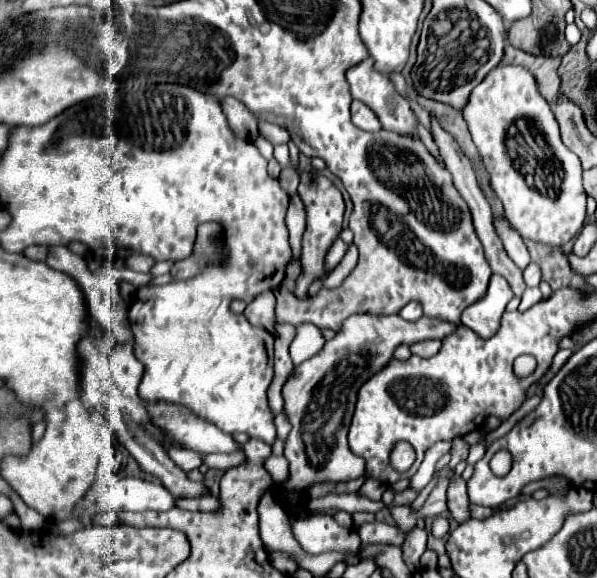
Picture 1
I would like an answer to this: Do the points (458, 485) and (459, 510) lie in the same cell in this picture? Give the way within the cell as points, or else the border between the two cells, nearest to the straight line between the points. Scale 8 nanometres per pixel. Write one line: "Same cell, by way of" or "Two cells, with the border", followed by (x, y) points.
Same cell, by way of (460, 500)

